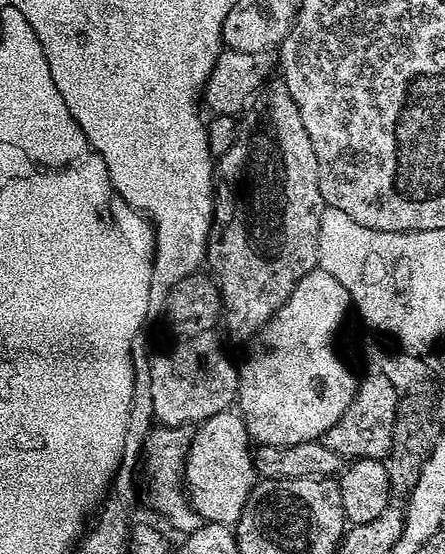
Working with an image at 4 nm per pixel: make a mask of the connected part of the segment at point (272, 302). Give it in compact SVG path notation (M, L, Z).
M281 80L267 81L258 91L256 97L246 107L240 118L240 130L236 144L228 148L217 159L216 181L214 183L214 224L210 228L210 240L206 244L205 261L214 282L220 287L221 296L228 303L228 316L238 326L261 327L281 306L292 296L292 288L300 284L308 272L312 272L318 265L318 237L320 236L320 216L324 209L320 180L318 179L318 161L316 152L312 152L312 140L308 140L308 131L304 129L304 120L300 120L300 108L296 100L288 92L286 83Z

